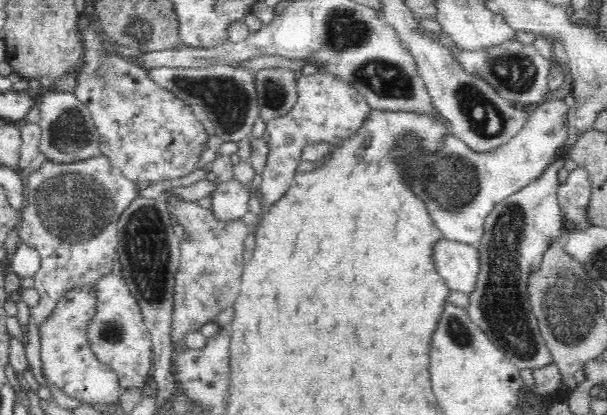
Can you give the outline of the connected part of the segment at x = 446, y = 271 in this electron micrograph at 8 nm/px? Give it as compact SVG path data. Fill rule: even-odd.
M442 238L434 246L433 253L437 272L449 290L472 294L481 272L477 247Z

